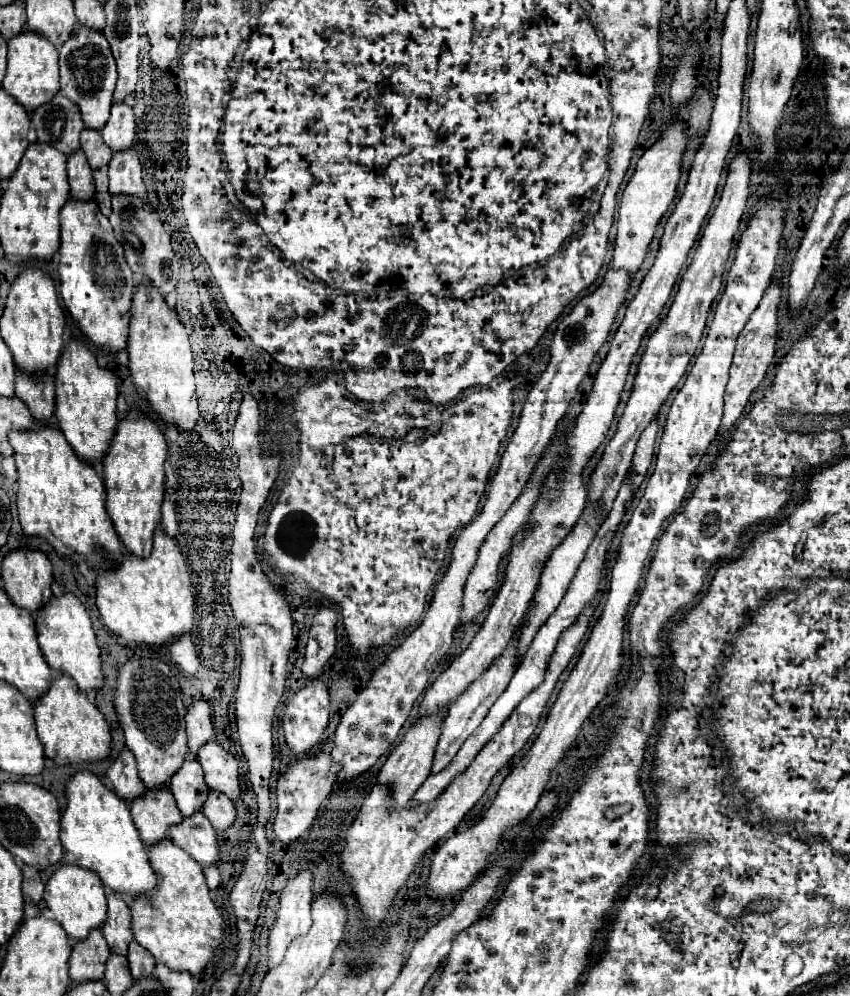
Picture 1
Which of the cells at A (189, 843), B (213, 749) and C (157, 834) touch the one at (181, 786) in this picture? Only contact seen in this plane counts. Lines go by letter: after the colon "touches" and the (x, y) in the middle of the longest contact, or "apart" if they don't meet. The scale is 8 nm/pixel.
A: touches (192, 814)
B: touches (203, 775)
C: touches (176, 803)

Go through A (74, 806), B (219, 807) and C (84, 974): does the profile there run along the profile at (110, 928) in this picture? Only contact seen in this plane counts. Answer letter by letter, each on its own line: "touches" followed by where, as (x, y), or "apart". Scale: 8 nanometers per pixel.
A: touches (112, 890)
B: apart
C: touches (106, 941)

